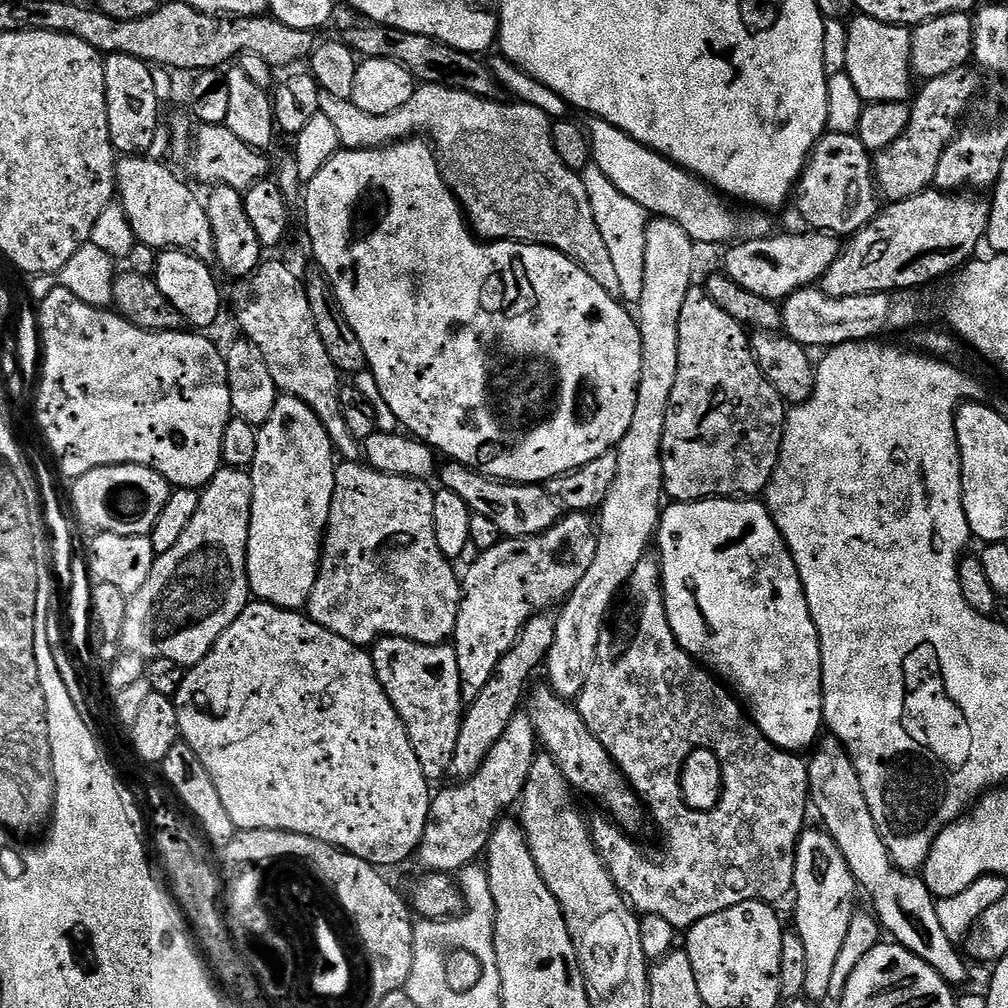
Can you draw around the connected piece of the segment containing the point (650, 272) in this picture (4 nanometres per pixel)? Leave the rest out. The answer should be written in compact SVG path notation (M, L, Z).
M661 218L649 219L646 230L646 274L642 282L642 298L638 305L640 311L638 323L642 338L642 374L638 386L638 402L634 406L634 422L630 422L630 430L626 430L626 434L615 449L618 458L618 474L614 478L614 486L610 486L610 494L606 494L606 502L598 510L598 535L594 562L590 562L590 570L586 570L586 578L582 578L582 582L578 582L571 596L563 601L564 609L561 610L560 616L558 612L556 620L554 646L548 651L546 661L547 683L565 698L579 697L582 686L586 686L586 678L596 660L600 635L614 607L614 601L634 574L634 566L638 566L638 562L649 551L648 543L651 540L653 543L660 527L662 511L660 499L663 501L666 496L660 447L666 422L666 410L670 402L670 394L674 390L674 378L678 378L678 318L682 314L682 302L686 302L686 294L694 287L692 267L696 264L695 250L697 251L693 241L677 222Z

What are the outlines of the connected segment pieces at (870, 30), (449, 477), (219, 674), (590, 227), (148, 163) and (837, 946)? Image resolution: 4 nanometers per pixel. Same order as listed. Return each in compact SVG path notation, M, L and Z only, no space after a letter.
M863 14L853 15L846 25L848 37L844 71L850 82L854 82L854 90L858 90L860 99L870 104L907 101L914 92L912 28L902 24L883 24L881 20Z
M456 460L441 463L438 468L438 482L440 488L454 490L462 502L471 512L482 514L489 522L498 526L501 537L521 540L527 536L540 536L550 530L560 521L562 505L555 496L552 496L547 487L538 484L510 484L507 480L493 480L491 476L484 476L467 468Z
M249 602L242 614L238 614L232 625L216 639L216 644L200 659L200 663L191 665L185 671L184 681L174 699L180 727L179 739L188 744L190 750L198 754L202 766L206 766L214 782L214 790L218 790L218 798L222 798L226 814L230 814L233 829L286 830L294 834L306 834L377 866L400 864L411 852L413 855L419 849L432 805L433 793L428 792L430 781L414 754L414 746L410 746L410 738L399 714L378 682L371 655L361 645L346 642L346 638L338 638L338 634L309 620L303 611Z
M420 84L406 106L398 106L394 114L377 116L366 114L366 110L358 110L351 99L321 92L320 115L330 118L334 130L338 130L341 145L348 150L383 148L409 138L427 138L436 153L436 161L446 186L459 202L477 237L488 242L514 240L545 244L547 248L558 250L579 264L582 270L586 270L586 274L590 274L590 278L594 278L594 282L598 282L598 286L602 286L602 290L619 293L618 274L614 271L614 262L610 262L610 250L606 250L602 230L598 230L584 180L570 171L558 154L552 140L553 121L537 106L523 102L512 103L503 104L500 98L487 100L445 84Z
M143 155L124 156L116 161L116 192L137 241L155 250L190 252L200 260L213 259L216 243L210 230L205 201L200 200L167 168Z
M809 827L800 836L792 883L796 896L794 930L802 938L802 946L806 946L804 996L812 1002L822 999L834 985L836 963L850 930L854 915L852 903L856 900L855 892L858 892L858 885L842 850L838 850L827 832L816 828Z

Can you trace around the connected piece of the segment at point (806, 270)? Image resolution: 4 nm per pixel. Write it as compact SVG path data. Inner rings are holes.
M803 230L804 232L784 232L781 236L771 234L758 240L736 242L724 256L723 275L729 276L742 290L750 290L750 294L758 294L758 298L783 302L790 294L815 285L830 270L834 258L840 253L841 241L831 232Z

